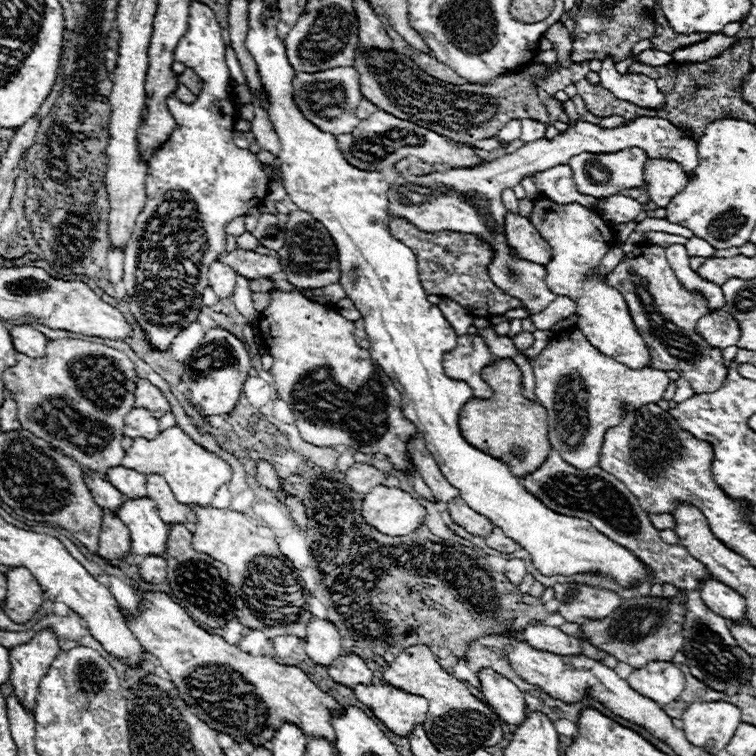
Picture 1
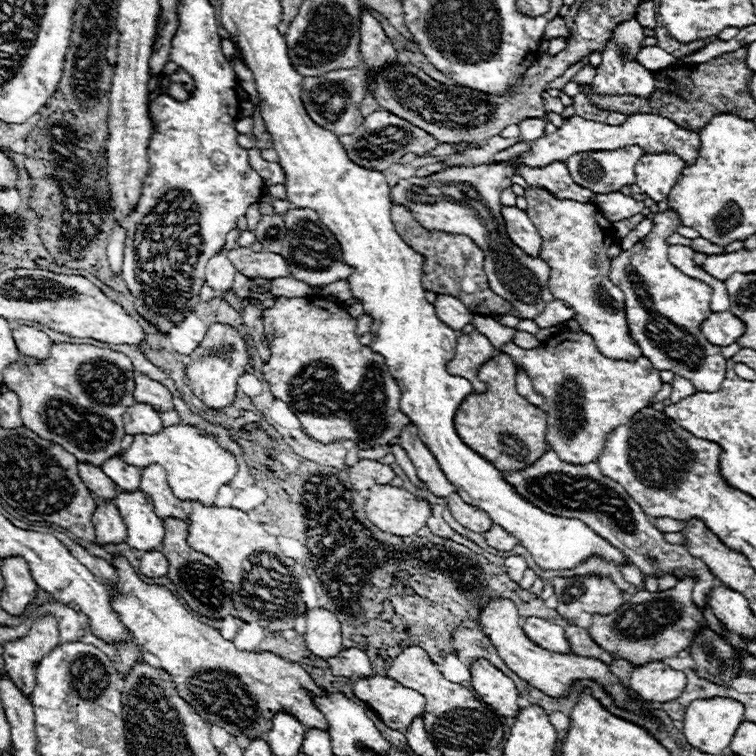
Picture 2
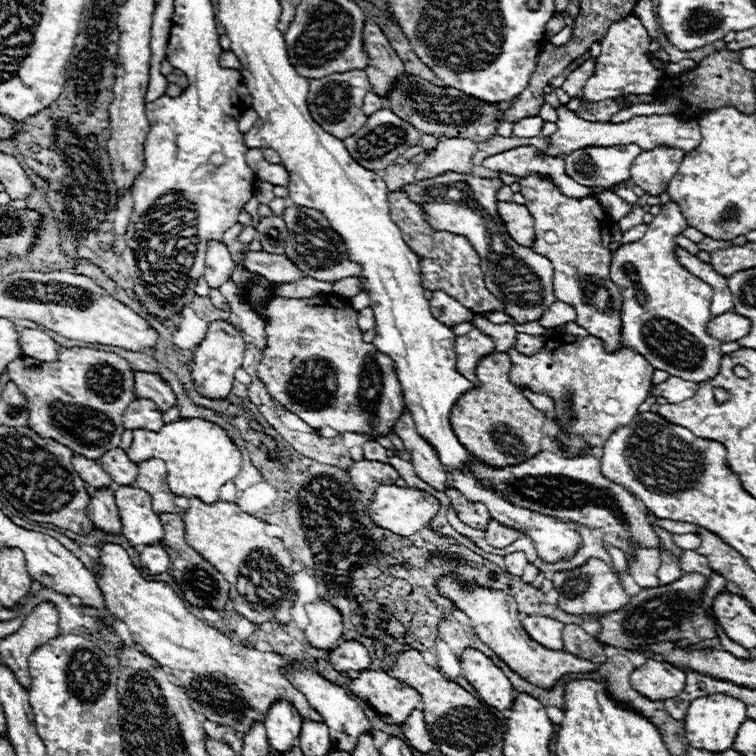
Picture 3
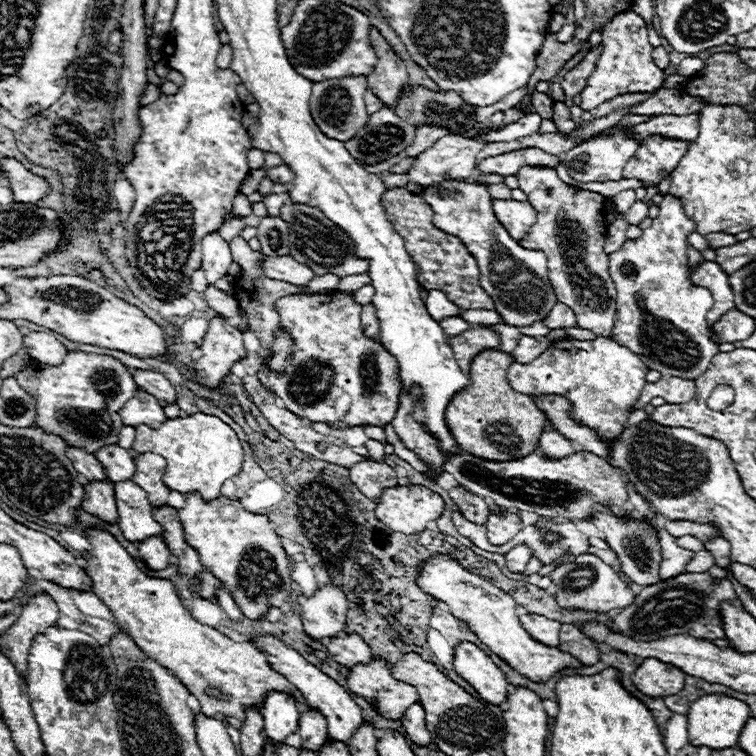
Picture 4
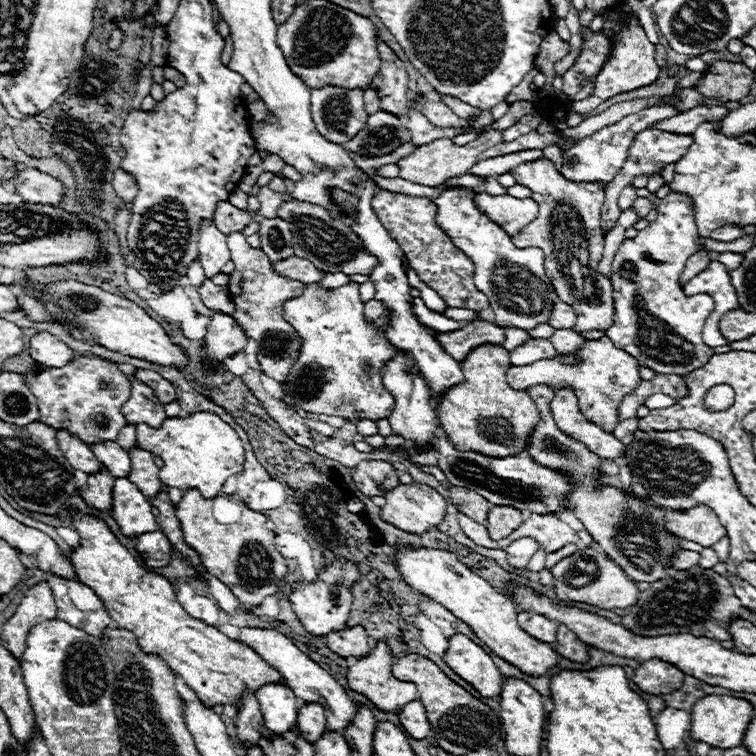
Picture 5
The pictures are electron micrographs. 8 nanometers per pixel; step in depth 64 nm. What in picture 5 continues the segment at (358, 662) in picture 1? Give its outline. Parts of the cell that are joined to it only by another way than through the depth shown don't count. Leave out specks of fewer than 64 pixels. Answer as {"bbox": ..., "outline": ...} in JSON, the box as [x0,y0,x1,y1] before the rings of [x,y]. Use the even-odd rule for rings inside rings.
{"bbox":[326,626,370,658],"outline":[[[362,626],[334,630],[334,632],[326,634],[326,644],[330,644],[330,648],[334,648],[334,652],[338,652],[344,658],[346,656],[358,658],[358,656],[366,656],[366,652],[370,652],[368,636]]]}

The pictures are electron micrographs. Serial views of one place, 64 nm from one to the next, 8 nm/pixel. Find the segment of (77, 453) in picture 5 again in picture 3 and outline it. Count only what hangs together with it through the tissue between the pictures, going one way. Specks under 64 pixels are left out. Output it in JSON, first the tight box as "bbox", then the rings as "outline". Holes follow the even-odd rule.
{"bbox":[72,454,114,488],"outline":[[[74,454],[72,456],[72,464],[74,464],[74,470],[80,474],[80,478],[90,484],[92,488],[104,488],[104,486],[114,486],[110,476],[104,472],[104,468],[96,462],[96,460],[90,460],[90,458],[84,458],[80,454]]]}

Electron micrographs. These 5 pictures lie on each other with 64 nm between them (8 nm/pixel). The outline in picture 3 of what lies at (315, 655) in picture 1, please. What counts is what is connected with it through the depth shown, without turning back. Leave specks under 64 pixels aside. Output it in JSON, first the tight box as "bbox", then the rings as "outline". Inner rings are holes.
{"bbox":[304,600,342,650],"outline":[[[314,600],[306,604],[308,624],[304,628],[306,640],[316,648],[330,650],[336,648],[338,640],[342,640],[342,614],[328,600]]]}

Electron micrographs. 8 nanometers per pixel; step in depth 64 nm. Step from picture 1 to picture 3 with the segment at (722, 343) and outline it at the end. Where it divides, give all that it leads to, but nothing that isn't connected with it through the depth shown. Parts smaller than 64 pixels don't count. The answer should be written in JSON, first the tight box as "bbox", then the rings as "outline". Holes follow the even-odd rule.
{"bbox":[708,312,752,342],"outline":[[[726,312],[708,322],[708,332],[720,342],[736,342],[744,338],[750,332],[750,328],[752,328],[750,320],[734,312]]]}

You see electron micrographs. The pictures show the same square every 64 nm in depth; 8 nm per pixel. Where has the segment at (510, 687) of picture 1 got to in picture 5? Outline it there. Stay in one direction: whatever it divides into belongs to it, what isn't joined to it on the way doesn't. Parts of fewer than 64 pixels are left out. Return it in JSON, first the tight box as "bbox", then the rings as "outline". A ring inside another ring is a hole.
{"bbox":[444,634,502,698],"outline":[[[454,634],[448,640],[444,662],[466,682],[470,682],[482,696],[498,698],[502,688],[502,674],[492,658],[474,644],[466,634]]]}

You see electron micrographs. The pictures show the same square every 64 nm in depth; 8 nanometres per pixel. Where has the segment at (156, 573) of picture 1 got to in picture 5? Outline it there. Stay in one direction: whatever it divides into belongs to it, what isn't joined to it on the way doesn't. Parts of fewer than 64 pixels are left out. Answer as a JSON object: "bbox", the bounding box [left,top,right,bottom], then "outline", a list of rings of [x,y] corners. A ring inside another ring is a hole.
{"bbox":[136,530,172,568],"outline":[[[160,530],[140,534],[136,538],[136,550],[140,552],[146,566],[152,566],[152,568],[162,568],[172,558],[172,544]]]}

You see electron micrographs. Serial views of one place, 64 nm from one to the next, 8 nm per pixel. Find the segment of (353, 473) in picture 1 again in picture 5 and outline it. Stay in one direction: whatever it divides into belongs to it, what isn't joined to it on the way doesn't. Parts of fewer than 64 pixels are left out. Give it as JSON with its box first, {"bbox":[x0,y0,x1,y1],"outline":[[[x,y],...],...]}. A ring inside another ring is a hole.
{"bbox":[352,460,400,498],"outline":[[[362,460],[356,466],[356,474],[352,476],[352,480],[368,498],[386,496],[386,492],[394,490],[400,484],[396,468],[384,460]]]}

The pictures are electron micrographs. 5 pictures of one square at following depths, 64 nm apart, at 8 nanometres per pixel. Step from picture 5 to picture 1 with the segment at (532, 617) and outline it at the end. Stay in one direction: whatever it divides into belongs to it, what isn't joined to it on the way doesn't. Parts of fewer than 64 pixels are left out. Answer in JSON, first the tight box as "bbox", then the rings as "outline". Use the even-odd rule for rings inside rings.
{"bbox":[522,620,580,656],"outline":[[[532,620],[522,636],[526,636],[528,644],[534,644],[534,648],[542,648],[546,652],[562,652],[562,656],[578,656],[580,646],[578,640],[572,636],[566,636],[560,628],[556,626],[546,626],[538,620]]]}

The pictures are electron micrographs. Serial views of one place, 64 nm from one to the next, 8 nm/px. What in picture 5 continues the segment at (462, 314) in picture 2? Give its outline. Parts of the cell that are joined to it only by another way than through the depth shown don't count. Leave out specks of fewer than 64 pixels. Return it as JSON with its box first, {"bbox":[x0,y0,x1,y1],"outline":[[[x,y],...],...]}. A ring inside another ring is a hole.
{"bbox":[404,262,446,312],"outline":[[[404,262],[404,270],[406,270],[406,276],[408,276],[408,280],[410,280],[410,286],[414,286],[414,288],[420,292],[420,298],[424,300],[424,304],[426,304],[430,310],[434,310],[434,312],[442,312],[442,310],[446,308],[444,300],[442,300],[434,290],[430,290],[430,288],[418,278],[418,274],[410,268],[408,262]]]}

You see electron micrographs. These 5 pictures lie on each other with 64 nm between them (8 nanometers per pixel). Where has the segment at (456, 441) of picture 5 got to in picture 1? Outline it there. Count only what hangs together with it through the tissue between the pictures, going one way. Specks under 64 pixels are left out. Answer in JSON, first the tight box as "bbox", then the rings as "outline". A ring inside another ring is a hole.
{"bbox":[458,358,552,476],"outline":[[[502,358],[502,360],[496,360],[496,362],[488,364],[482,370],[482,380],[486,380],[488,386],[492,388],[492,398],[488,398],[488,400],[470,398],[470,402],[464,404],[464,408],[460,412],[460,418],[458,418],[464,440],[468,440],[468,444],[472,444],[474,448],[480,448],[482,452],[486,452],[486,454],[498,458],[500,462],[508,464],[510,472],[516,474],[516,476],[526,476],[526,472],[534,472],[534,468],[538,468],[538,464],[542,464],[542,460],[552,452],[552,446],[548,442],[548,414],[546,414],[546,408],[542,404],[526,400],[520,394],[520,370],[510,358]]]}

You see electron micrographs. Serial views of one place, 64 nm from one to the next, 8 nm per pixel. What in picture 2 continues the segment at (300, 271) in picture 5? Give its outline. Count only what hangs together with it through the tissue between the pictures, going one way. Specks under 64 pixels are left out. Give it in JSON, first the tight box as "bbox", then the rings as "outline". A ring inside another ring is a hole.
{"bbox":[226,248,290,278],"outline":[[[236,248],[226,252],[228,260],[248,278],[288,278],[290,270],[286,260],[280,254],[270,252],[252,252],[250,248]]]}

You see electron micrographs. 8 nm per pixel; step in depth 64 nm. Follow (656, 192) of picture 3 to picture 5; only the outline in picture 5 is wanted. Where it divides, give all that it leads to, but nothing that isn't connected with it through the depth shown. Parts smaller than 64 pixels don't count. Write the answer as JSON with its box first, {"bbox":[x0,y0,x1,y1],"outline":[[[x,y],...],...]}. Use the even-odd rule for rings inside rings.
{"bbox":[600,128,694,234],"outline":[[[648,128],[648,130],[642,130],[636,134],[634,142],[630,144],[630,150],[628,150],[628,158],[626,162],[622,164],[620,172],[614,176],[612,182],[608,182],[606,186],[606,192],[604,192],[604,206],[602,206],[602,214],[600,214],[600,226],[604,230],[604,234],[608,234],[618,218],[620,218],[620,208],[618,208],[618,196],[620,196],[620,190],[624,186],[628,186],[632,182],[632,178],[640,176],[640,174],[660,174],[660,170],[666,166],[666,164],[672,164],[672,162],[678,162],[686,152],[688,148],[694,144],[694,136],[686,136],[686,134],[676,134],[676,132],[664,132],[664,130],[656,130],[656,128]]]}

